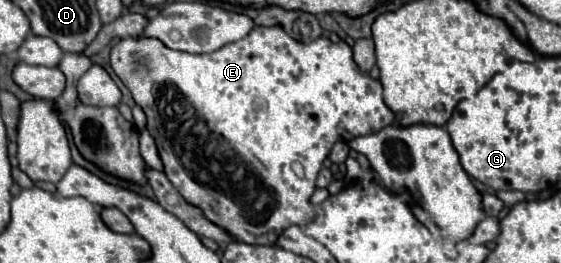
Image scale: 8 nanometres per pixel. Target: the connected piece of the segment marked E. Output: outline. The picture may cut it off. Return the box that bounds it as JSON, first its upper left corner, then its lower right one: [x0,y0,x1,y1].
[109,26,395,246]

